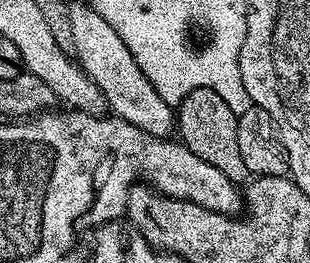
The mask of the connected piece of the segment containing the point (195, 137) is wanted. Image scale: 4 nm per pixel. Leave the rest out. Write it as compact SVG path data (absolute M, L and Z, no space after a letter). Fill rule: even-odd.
M199 88L186 94L186 98L174 112L174 124L178 129L178 136L179 132L181 136L179 139L184 147L190 150L190 154L198 154L198 158L202 158L202 162L210 162L210 166L222 170L222 174L226 174L226 178L230 178L240 186L249 179L250 173L246 162L242 162L242 153L238 151L238 122L236 118L234 110L230 110L230 106L226 106L226 102L222 102L222 98L218 98L218 94L214 94L214 90L206 90L205 88Z

